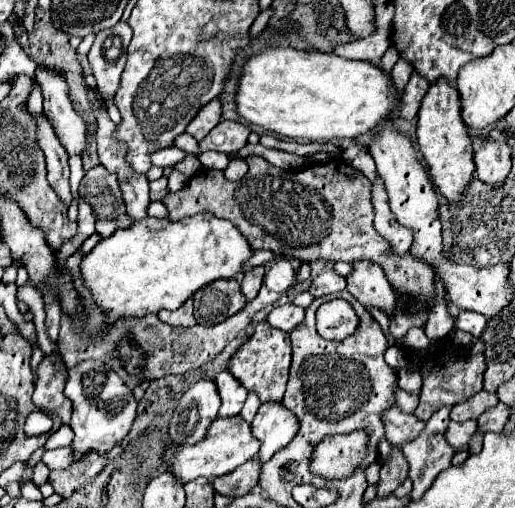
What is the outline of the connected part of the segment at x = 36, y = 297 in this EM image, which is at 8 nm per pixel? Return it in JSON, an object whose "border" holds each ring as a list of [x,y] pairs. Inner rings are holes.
{"border":[[[27,283],[17,288],[16,299],[23,300],[33,314],[33,322],[40,348],[42,348],[46,354],[52,354],[52,350],[58,352],[56,344],[52,344],[52,342],[48,340],[48,336],[46,336],[46,327],[44,324],[46,313],[44,310],[42,293],[38,292],[36,288]]]}

